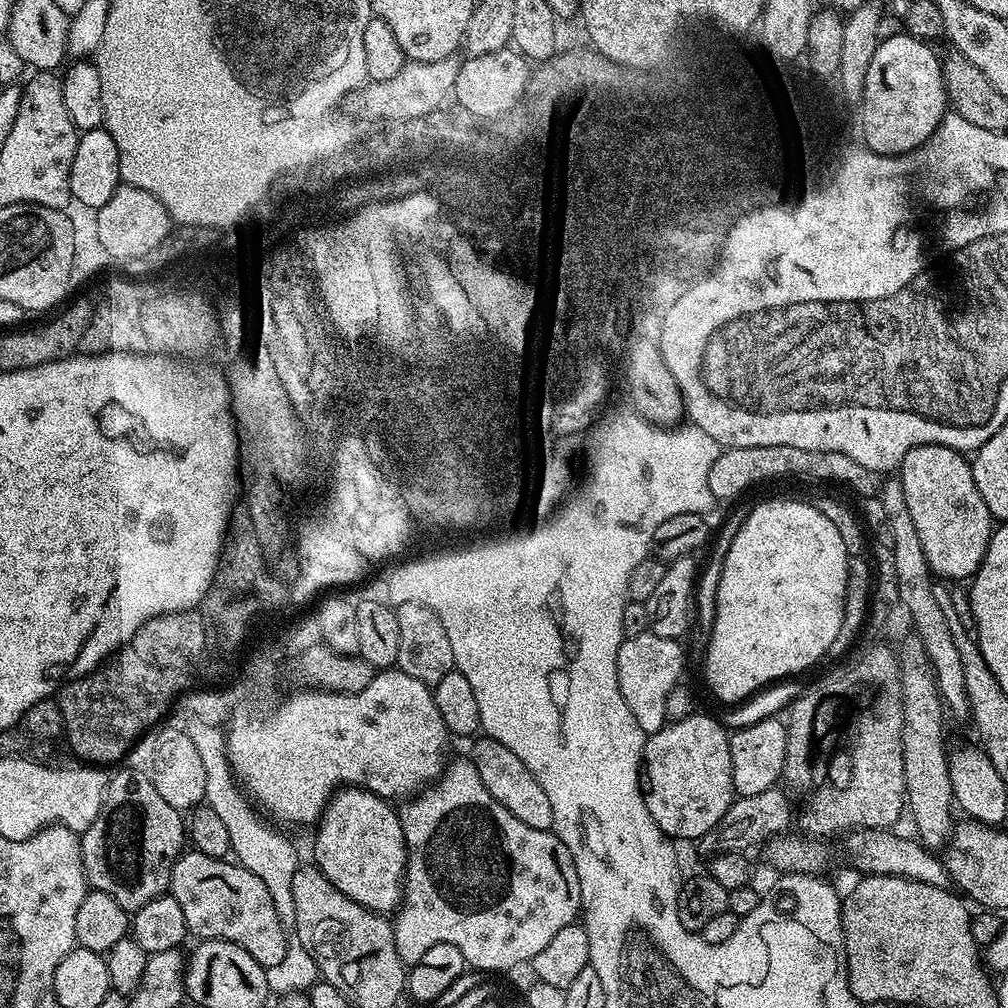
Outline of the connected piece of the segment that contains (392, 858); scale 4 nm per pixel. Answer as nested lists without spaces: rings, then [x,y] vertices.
[[[344,786],[332,793],[324,813],[320,816],[316,832],[315,867],[338,890],[364,908],[377,914],[388,914],[401,903],[402,885],[406,880],[408,867],[408,843],[404,841],[404,831],[400,825],[399,811],[391,808],[383,796],[367,792],[365,788]]]

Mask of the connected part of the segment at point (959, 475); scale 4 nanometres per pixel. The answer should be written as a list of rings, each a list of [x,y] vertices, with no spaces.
[[[923,444],[906,454],[898,469],[898,479],[904,487],[906,506],[910,506],[910,518],[914,518],[914,527],[918,529],[918,539],[922,542],[929,568],[948,582],[967,581],[975,576],[992,540],[994,521],[990,510],[986,510],[986,502],[982,502],[982,494],[978,494],[978,486],[974,486],[972,465],[965,453],[955,452],[941,444]]]

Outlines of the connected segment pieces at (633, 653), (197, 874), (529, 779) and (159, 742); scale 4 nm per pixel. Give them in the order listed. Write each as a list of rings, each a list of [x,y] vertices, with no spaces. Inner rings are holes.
[[[650,630],[623,640],[618,650],[618,686],[634,722],[642,726],[645,734],[651,734],[669,723],[666,718],[666,697],[670,690],[681,683],[684,672],[684,648],[680,640],[662,638]]]
[[[195,850],[181,851],[180,857],[172,867],[170,894],[182,906],[182,914],[186,917],[186,926],[193,937],[200,940],[225,940],[231,944],[242,946],[246,954],[250,954],[266,970],[270,966],[278,966],[286,955],[290,936],[286,933],[286,925],[280,920],[278,910],[274,910],[274,902],[270,898],[270,890],[262,886],[261,880],[254,878],[250,870],[240,864],[229,862],[224,858],[207,856]]]
[[[491,738],[483,739],[475,741],[477,744],[473,746],[470,753],[471,762],[478,770],[478,778],[482,778],[482,786],[486,786],[486,790],[490,790],[492,797],[502,802],[502,806],[506,806],[506,810],[510,810],[514,818],[526,822],[526,826],[534,830],[551,829],[554,810],[550,810],[550,798],[546,798],[546,790],[538,786],[532,771],[525,766],[522,758],[518,758],[518,754],[514,754],[514,750],[506,750],[502,742]]]
[[[164,726],[156,733],[145,733],[128,753],[126,766],[149,778],[154,790],[181,812],[197,807],[204,799],[206,774],[202,758],[194,742],[178,730]]]

